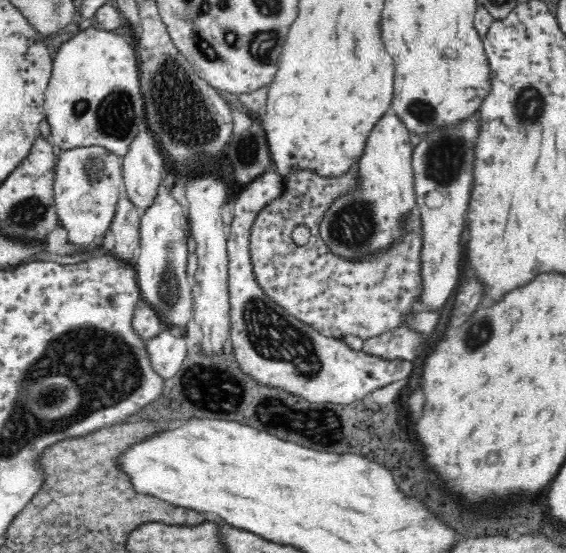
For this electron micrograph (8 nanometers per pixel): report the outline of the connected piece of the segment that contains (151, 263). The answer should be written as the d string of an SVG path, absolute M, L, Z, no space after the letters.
M166 172L161 183L157 186L153 203L141 212L140 245L134 264L138 272L141 296L161 314L168 327L176 327L181 335L187 335L189 320L195 315L195 296L189 279L187 279L187 241L192 237L189 226L189 213L184 213L184 205L174 194L174 179Z

